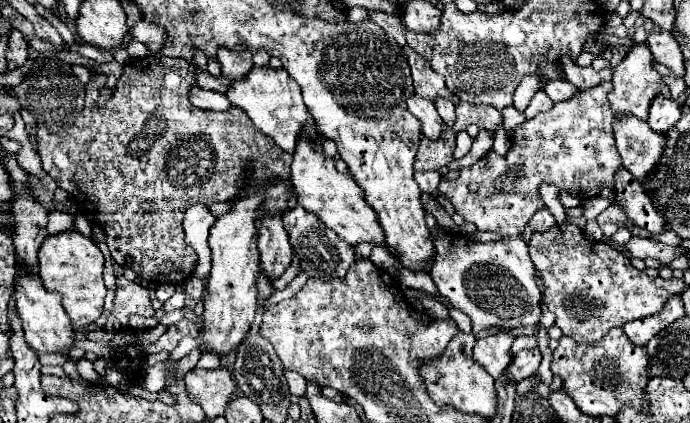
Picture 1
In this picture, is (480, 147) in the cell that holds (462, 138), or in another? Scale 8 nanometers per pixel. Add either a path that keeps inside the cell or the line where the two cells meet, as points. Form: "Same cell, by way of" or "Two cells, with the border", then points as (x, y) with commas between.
Two cells, with the border (453, 159), (460, 160), (461, 158), (466, 156), (466, 154), (468, 154), (468, 152), (471, 150), (472, 140)

